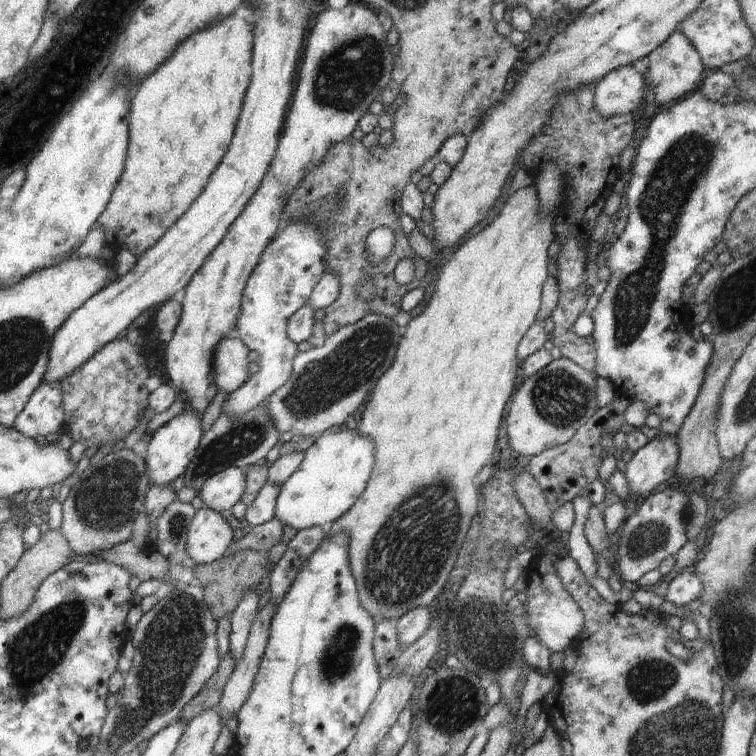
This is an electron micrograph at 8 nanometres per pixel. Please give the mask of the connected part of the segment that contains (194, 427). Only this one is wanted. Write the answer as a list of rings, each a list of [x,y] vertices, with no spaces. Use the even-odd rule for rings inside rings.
[[[184,410],[153,435],[147,444],[146,455],[143,455],[146,465],[145,473],[152,485],[158,487],[170,485],[176,478],[183,476],[204,434],[201,418],[202,415],[192,410]]]

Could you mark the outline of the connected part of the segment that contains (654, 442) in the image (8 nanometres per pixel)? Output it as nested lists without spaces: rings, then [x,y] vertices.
[[[660,431],[627,462],[624,475],[628,481],[629,496],[636,492],[650,494],[660,484],[668,482],[676,474],[679,448],[676,436]]]

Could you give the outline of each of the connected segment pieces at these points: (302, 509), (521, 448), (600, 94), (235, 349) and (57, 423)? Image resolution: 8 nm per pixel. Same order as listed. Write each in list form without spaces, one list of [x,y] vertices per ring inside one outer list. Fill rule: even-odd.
[[[342,428],[342,432],[324,432],[306,450],[298,470],[281,486],[275,502],[274,516],[294,530],[323,527],[327,529],[344,516],[360,498],[368,484],[375,463],[372,439],[357,430]]]
[[[564,357],[553,360],[536,374],[526,377],[510,402],[506,418],[509,445],[519,455],[533,457],[569,441],[598,410],[596,377]]]
[[[633,65],[609,72],[595,84],[594,104],[601,117],[639,112],[642,98],[647,97],[647,85]]]
[[[235,335],[222,339],[212,361],[212,374],[218,390],[230,394],[246,384],[249,376],[250,349]]]
[[[44,383],[32,393],[24,410],[16,417],[13,429],[29,439],[58,434],[64,429],[61,384]]]

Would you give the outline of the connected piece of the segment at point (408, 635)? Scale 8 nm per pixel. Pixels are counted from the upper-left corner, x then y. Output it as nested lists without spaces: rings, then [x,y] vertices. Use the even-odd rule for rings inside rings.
[[[418,607],[403,614],[396,625],[396,634],[399,645],[406,650],[413,645],[432,624],[432,616],[428,611],[428,607]]]

